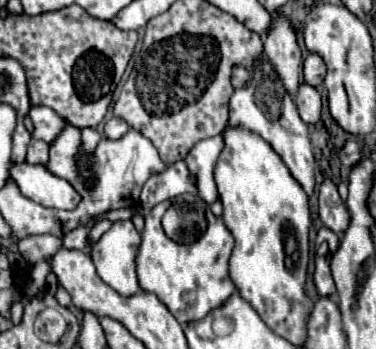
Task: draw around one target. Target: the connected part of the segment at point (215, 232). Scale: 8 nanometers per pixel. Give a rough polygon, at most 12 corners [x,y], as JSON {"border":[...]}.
{"border":[[203,202],[207,230],[169,240],[145,214],[137,278],[181,324],[233,294],[233,236]]}

